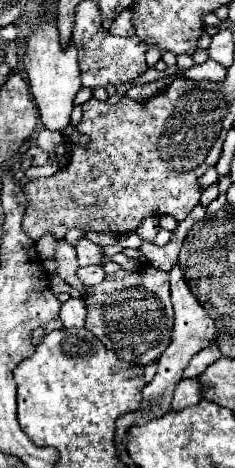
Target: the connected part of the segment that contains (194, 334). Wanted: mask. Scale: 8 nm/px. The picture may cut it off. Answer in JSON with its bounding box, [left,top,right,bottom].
[115,266,217,446]

